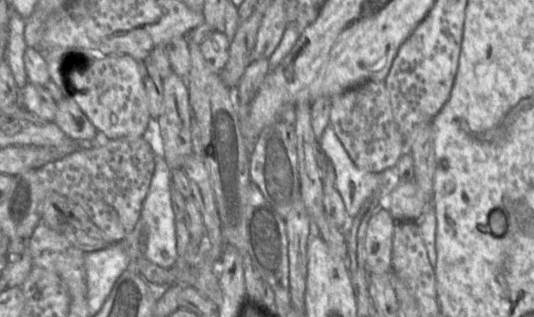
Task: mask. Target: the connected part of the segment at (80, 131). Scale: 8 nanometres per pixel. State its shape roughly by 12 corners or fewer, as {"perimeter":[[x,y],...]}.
{"perimeter":[[70,99],[57,102],[54,123],[76,143],[99,134]]}

